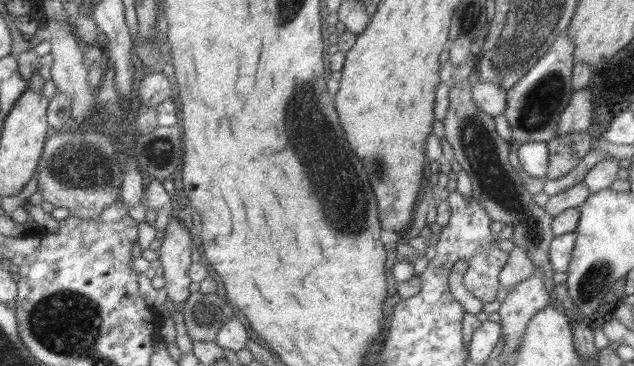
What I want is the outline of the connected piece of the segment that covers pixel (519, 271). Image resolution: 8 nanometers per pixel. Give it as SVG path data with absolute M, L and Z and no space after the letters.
M514 246L508 252L507 263L497 276L497 300L501 302L508 292L511 292L520 282L531 277L533 270L533 264L525 256L523 249L520 246Z

